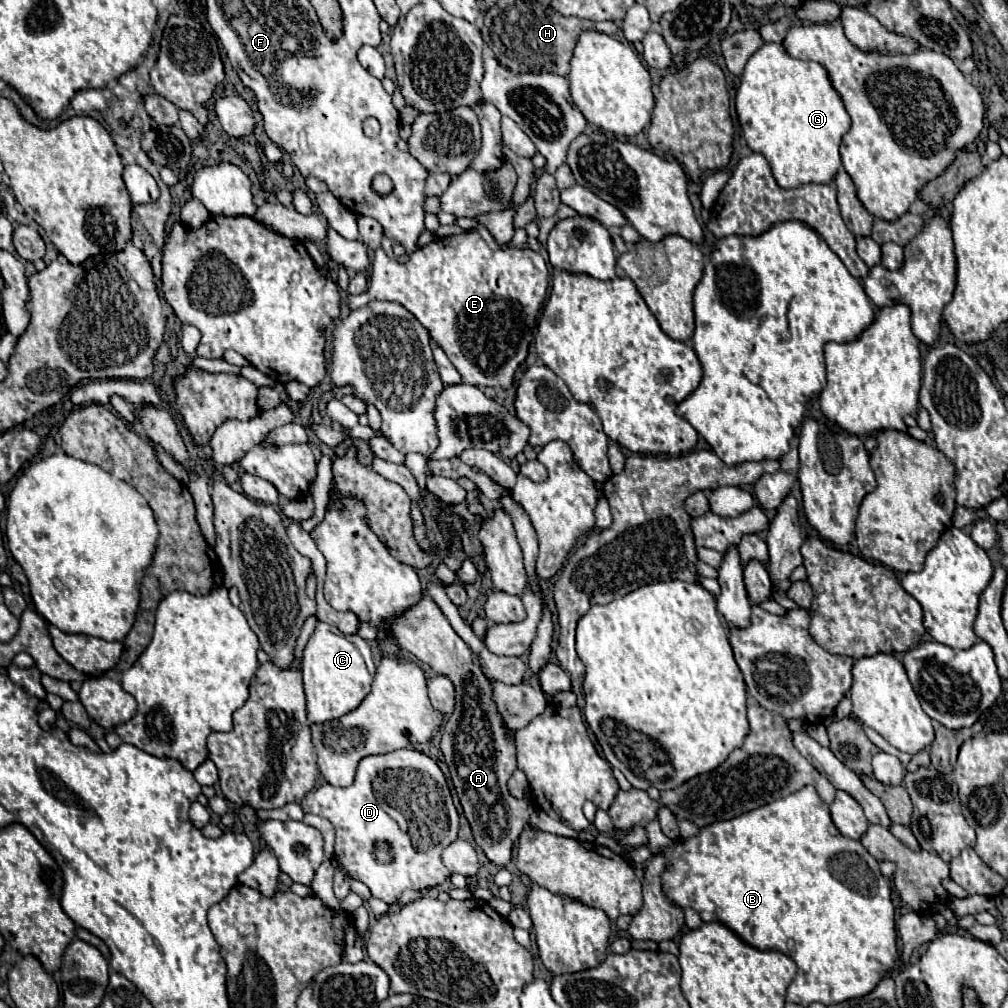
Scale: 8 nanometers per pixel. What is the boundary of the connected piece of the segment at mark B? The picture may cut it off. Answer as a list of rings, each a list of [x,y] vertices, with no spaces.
[[[813,785],[803,787],[801,791],[795,791],[783,799],[777,799],[773,803],[767,803],[759,809],[753,809],[749,813],[743,813],[735,819],[729,821],[719,821],[713,823],[711,827],[703,827],[697,837],[691,837],[687,841],[677,841],[673,847],[665,849],[663,855],[669,859],[671,867],[663,875],[663,891],[667,897],[679,905],[679,907],[693,907],[699,911],[703,921],[721,921],[727,927],[731,927],[745,943],[757,947],[757,949],[777,949],[785,955],[789,955],[797,967],[797,979],[787,987],[787,1001],[809,1007],[813,1001],[819,1001],[823,1005],[831,1003],[843,1003],[847,999],[863,997],[875,989],[875,985],[885,977],[887,971],[895,967],[895,961],[899,959],[899,949],[897,949],[897,929],[895,929],[895,907],[891,903],[891,885],[889,881],[879,873],[879,863],[877,859],[855,839],[849,839],[839,833],[835,823],[831,821],[829,815],[829,805],[817,795]]]

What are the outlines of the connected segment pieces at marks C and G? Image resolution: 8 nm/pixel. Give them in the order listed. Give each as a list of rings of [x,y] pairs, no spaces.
[[[319,621],[303,653],[303,683],[307,695],[307,719],[325,723],[353,711],[369,693],[375,675],[371,647],[359,635],[345,635],[337,627]]]
[[[765,43],[747,61],[735,101],[747,145],[765,155],[781,187],[833,181],[841,167],[841,137],[849,131],[851,117],[821,63],[795,59],[781,43]]]

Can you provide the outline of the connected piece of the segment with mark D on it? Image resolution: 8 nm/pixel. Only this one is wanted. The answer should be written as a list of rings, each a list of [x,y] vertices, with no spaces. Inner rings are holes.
[[[397,749],[385,755],[369,755],[361,759],[351,787],[333,787],[323,783],[319,789],[305,795],[301,807],[305,813],[325,817],[333,823],[337,833],[335,859],[349,871],[351,877],[363,881],[371,889],[373,897],[379,897],[389,905],[395,903],[407,889],[427,893],[429,889],[445,883],[451,875],[441,861],[441,851],[457,839],[459,815],[443,771],[435,759],[421,751]],[[379,851],[387,851],[389,857],[377,857]]]

